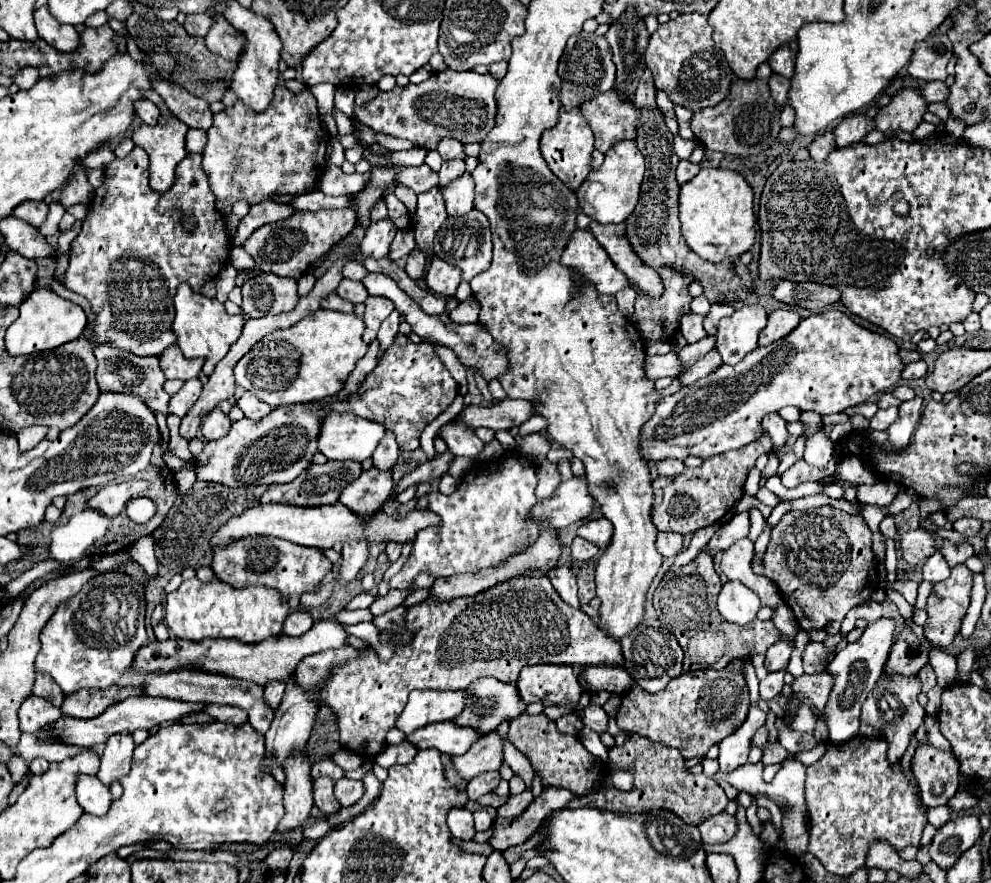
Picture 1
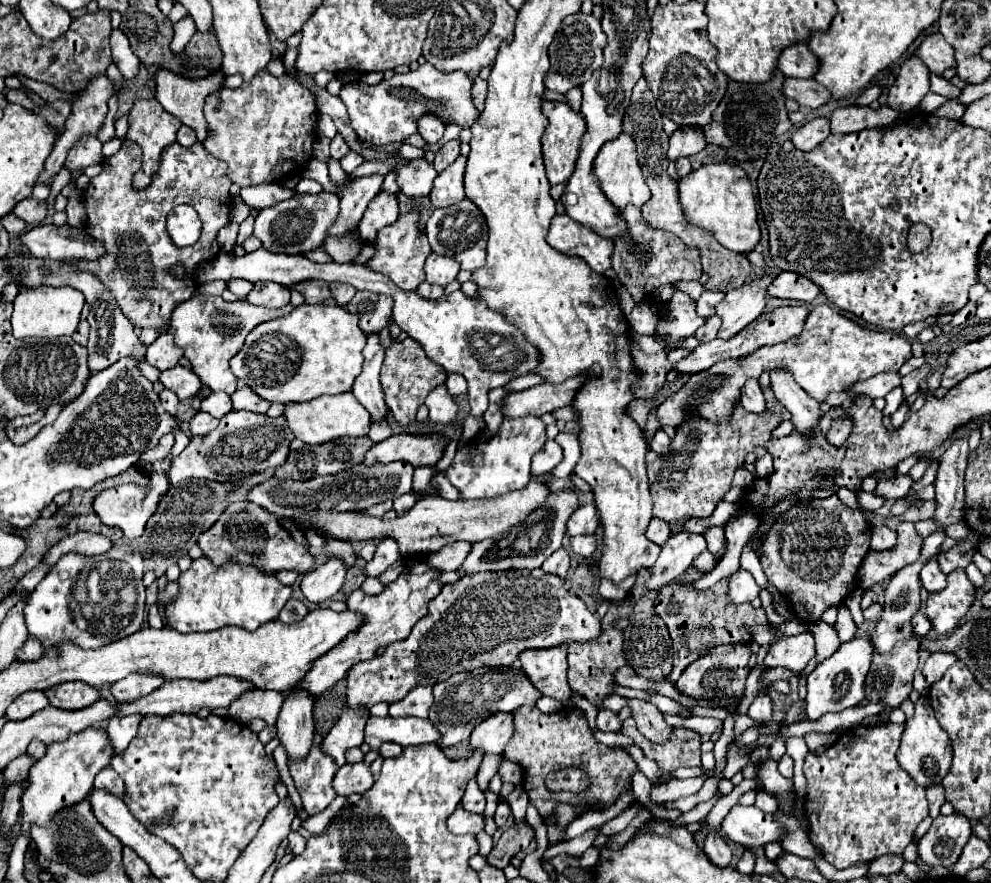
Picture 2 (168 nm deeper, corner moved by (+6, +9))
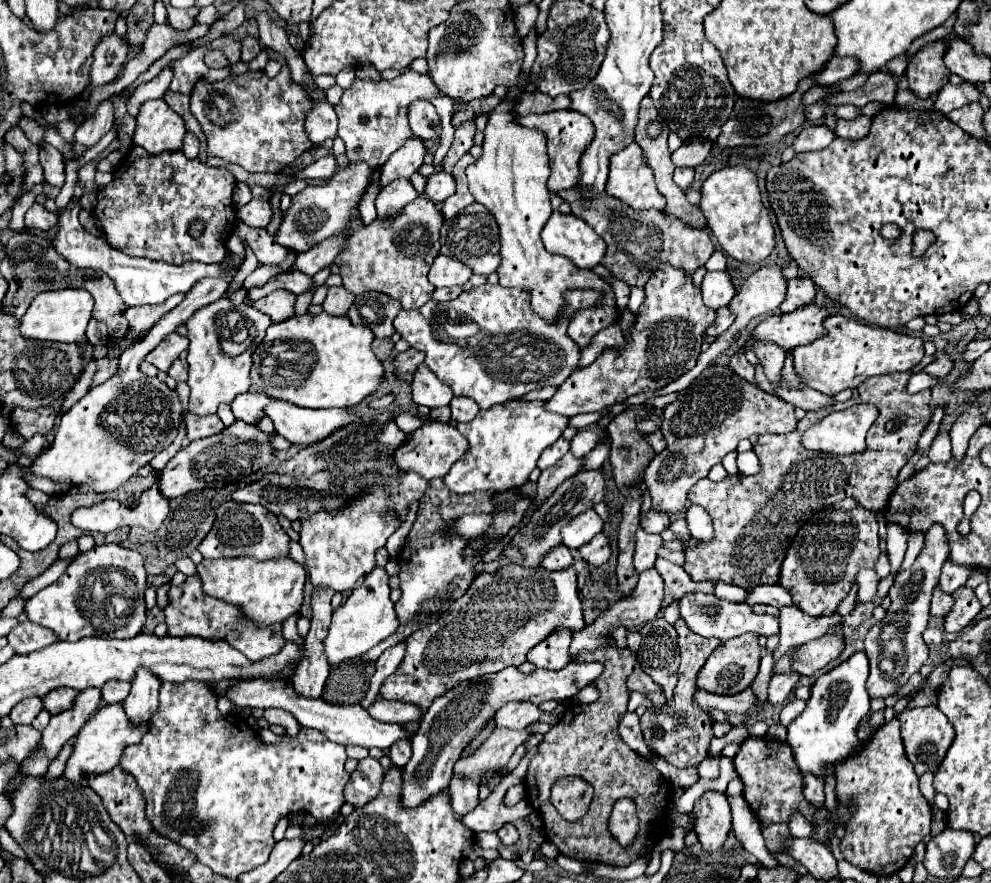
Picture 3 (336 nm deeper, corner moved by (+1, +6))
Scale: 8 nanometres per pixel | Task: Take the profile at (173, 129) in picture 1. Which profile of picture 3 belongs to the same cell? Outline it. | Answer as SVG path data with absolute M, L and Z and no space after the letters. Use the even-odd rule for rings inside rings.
M158 98L140 106L132 140L146 152L160 154L164 150L180 150L184 134L186 126L182 116L176 114L162 98Z

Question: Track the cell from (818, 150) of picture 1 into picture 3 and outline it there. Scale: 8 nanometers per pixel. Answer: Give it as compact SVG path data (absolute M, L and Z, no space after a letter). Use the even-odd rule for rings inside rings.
M826 124L808 126L796 136L792 148L796 152L814 152L814 150L824 150L832 140L834 140L834 132Z

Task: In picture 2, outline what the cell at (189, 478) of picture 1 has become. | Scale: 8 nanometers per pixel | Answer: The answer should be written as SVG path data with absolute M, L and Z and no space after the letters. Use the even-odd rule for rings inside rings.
M164 389L159 394L163 408L172 416L176 416L179 399L171 390Z

